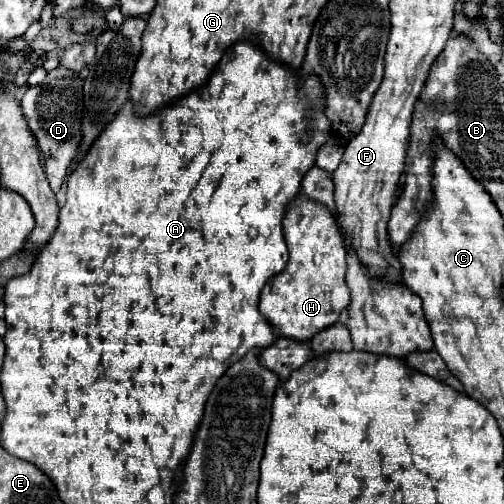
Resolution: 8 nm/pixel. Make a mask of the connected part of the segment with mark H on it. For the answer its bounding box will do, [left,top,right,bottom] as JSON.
[258,195,350,343]

